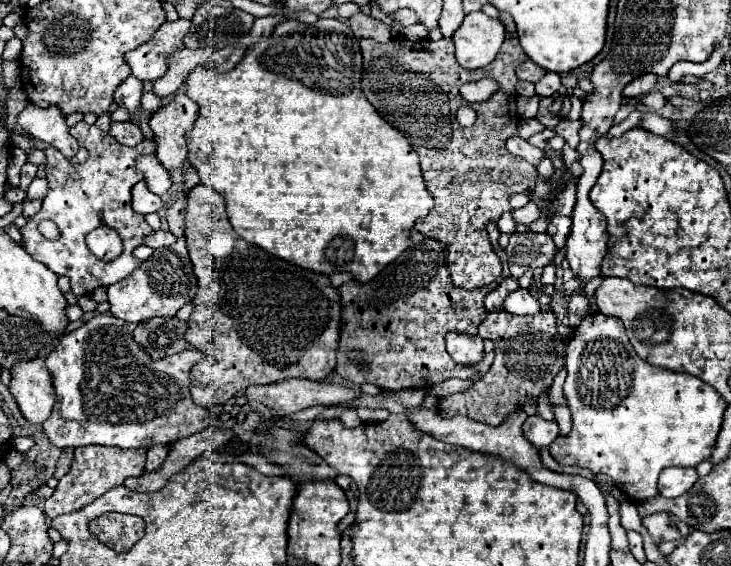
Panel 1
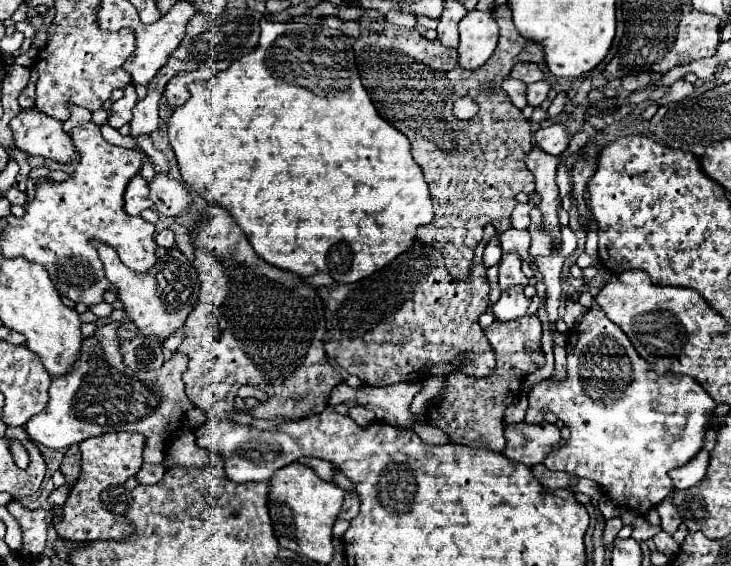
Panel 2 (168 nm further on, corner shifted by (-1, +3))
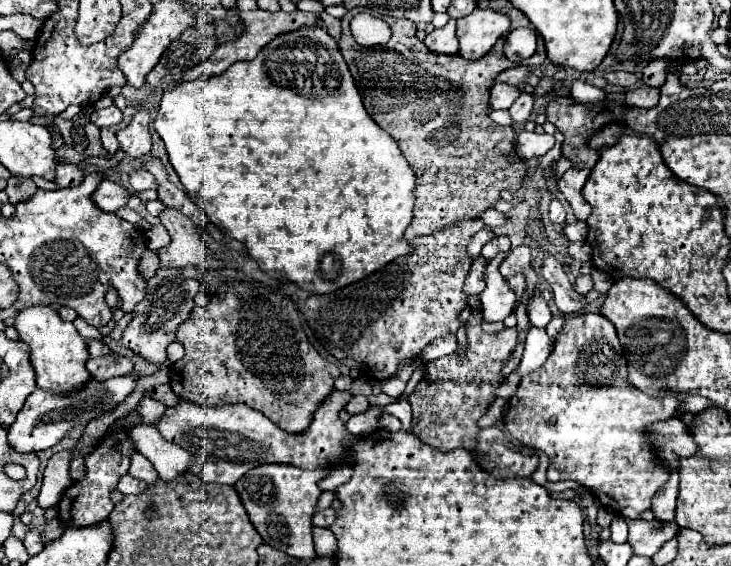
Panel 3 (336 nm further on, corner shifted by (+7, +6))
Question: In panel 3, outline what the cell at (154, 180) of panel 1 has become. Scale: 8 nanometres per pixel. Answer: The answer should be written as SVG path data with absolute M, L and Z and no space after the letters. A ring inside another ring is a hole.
M165 206L163 212L159 214L159 220L171 234L171 244L157 252L161 258L161 266L173 266L173 268L197 266L203 272L207 268L219 266L209 256L207 246L199 238L197 226L189 216L185 216L181 210L173 206Z

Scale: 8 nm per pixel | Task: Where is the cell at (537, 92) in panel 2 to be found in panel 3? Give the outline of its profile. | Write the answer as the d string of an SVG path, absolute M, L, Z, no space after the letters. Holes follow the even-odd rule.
M523 92L523 94L513 102L513 106L509 108L509 114L511 114L511 118L513 118L517 124L523 124L523 122L529 120L531 108L533 108L533 96L527 94L527 92Z

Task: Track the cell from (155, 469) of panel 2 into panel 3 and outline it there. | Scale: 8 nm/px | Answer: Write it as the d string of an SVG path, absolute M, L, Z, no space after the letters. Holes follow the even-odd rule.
M125 474L125 476L119 480L119 486L117 486L117 490L119 490L121 494L141 494L145 488L147 488L145 482L133 478L131 474Z

